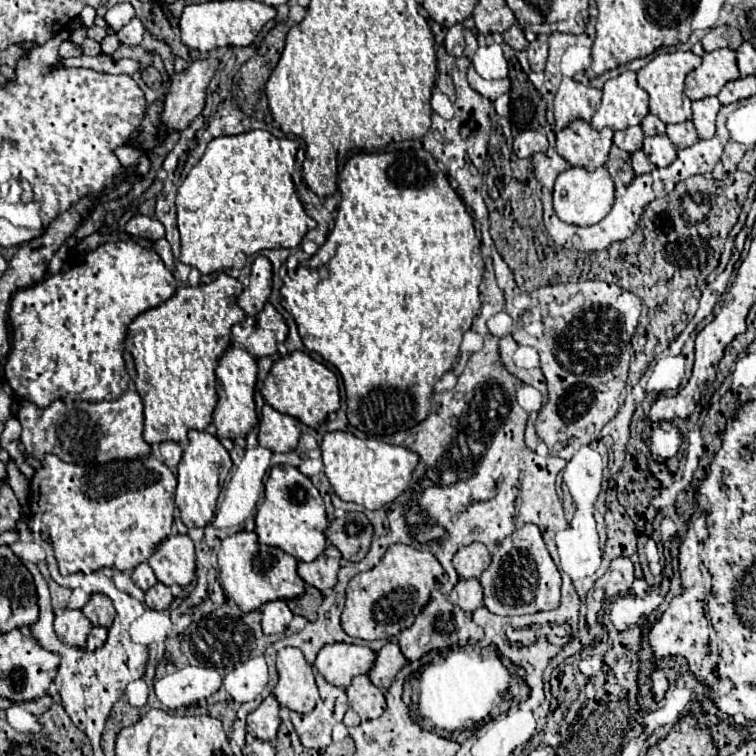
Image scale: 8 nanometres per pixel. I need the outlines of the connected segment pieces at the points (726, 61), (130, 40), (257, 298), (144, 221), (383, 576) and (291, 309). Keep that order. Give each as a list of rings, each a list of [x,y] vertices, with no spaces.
[[[716,49],[710,53],[704,53],[702,65],[696,67],[686,77],[684,93],[696,101],[710,95],[718,95],[718,91],[728,83],[738,79],[738,67],[736,67],[736,53],[732,49]]]
[[[132,19],[128,25],[124,25],[118,33],[118,39],[122,45],[128,47],[136,47],[142,43],[142,35],[144,35],[144,25],[140,23],[140,19]]]
[[[256,257],[250,271],[250,285],[238,295],[238,307],[246,315],[256,315],[262,311],[272,289],[272,265],[266,257]]]
[[[136,215],[136,217],[132,217],[132,219],[124,225],[124,231],[126,231],[128,235],[144,237],[144,239],[150,239],[150,241],[156,241],[156,239],[164,237],[164,225],[162,225],[158,219],[152,219],[152,217],[146,217],[146,215]]]
[[[396,543],[384,553],[376,567],[358,573],[348,583],[346,605],[342,611],[342,629],[350,637],[366,641],[390,639],[414,623],[416,615],[428,603],[430,591],[446,581],[448,575],[432,553]]]
[[[410,149],[410,151],[388,151],[388,153],[356,153],[348,159],[344,165],[338,189],[342,193],[342,203],[338,207],[336,225],[332,233],[328,235],[326,243],[320,247],[316,255],[312,255],[308,261],[300,263],[294,271],[290,271],[284,277],[284,285],[280,289],[282,293],[282,307],[294,317],[298,325],[298,333],[302,337],[302,343],[308,351],[316,351],[322,355],[324,361],[332,363],[344,381],[346,389],[346,405],[348,405],[348,423],[356,427],[358,431],[366,435],[394,435],[398,431],[406,431],[418,423],[422,423],[428,417],[430,411],[430,397],[434,391],[436,381],[448,371],[452,371],[462,335],[466,329],[470,329],[474,317],[480,311],[480,291],[478,285],[482,283],[484,275],[484,261],[480,255],[480,239],[476,237],[472,215],[466,211],[464,203],[456,195],[456,191],[450,187],[446,175],[438,167],[438,161],[424,149]]]

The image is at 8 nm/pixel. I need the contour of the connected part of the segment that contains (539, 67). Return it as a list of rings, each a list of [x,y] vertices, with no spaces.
[[[540,39],[532,41],[528,45],[528,61],[530,61],[530,67],[534,73],[542,73],[544,71],[544,65],[546,65],[546,57],[548,57],[548,45]]]

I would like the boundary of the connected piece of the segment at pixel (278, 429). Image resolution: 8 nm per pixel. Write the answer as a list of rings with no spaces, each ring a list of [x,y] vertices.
[[[266,403],[262,407],[262,421],[258,427],[258,445],[270,451],[288,453],[296,449],[298,439],[300,439],[300,421],[290,415],[278,413]]]

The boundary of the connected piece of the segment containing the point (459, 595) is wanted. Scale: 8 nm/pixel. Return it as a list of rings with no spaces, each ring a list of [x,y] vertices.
[[[460,579],[450,593],[450,601],[468,613],[478,609],[482,605],[482,587],[478,579]]]

